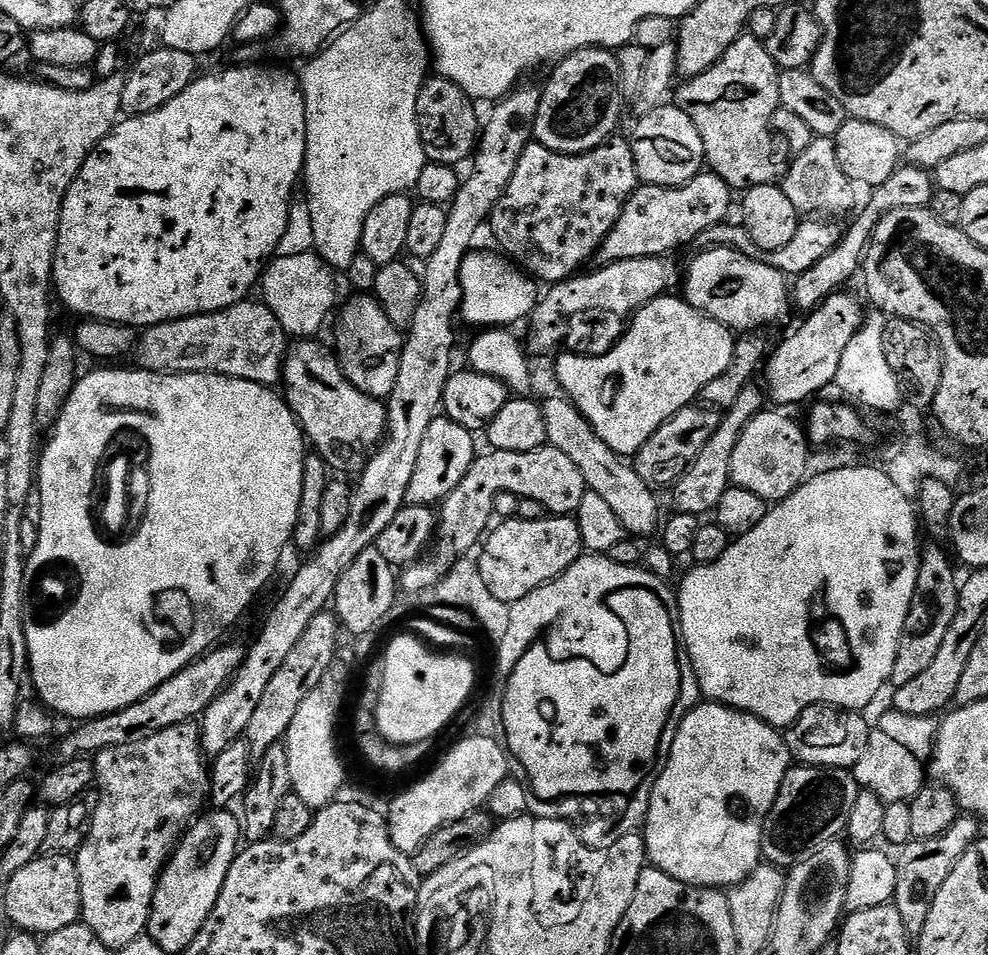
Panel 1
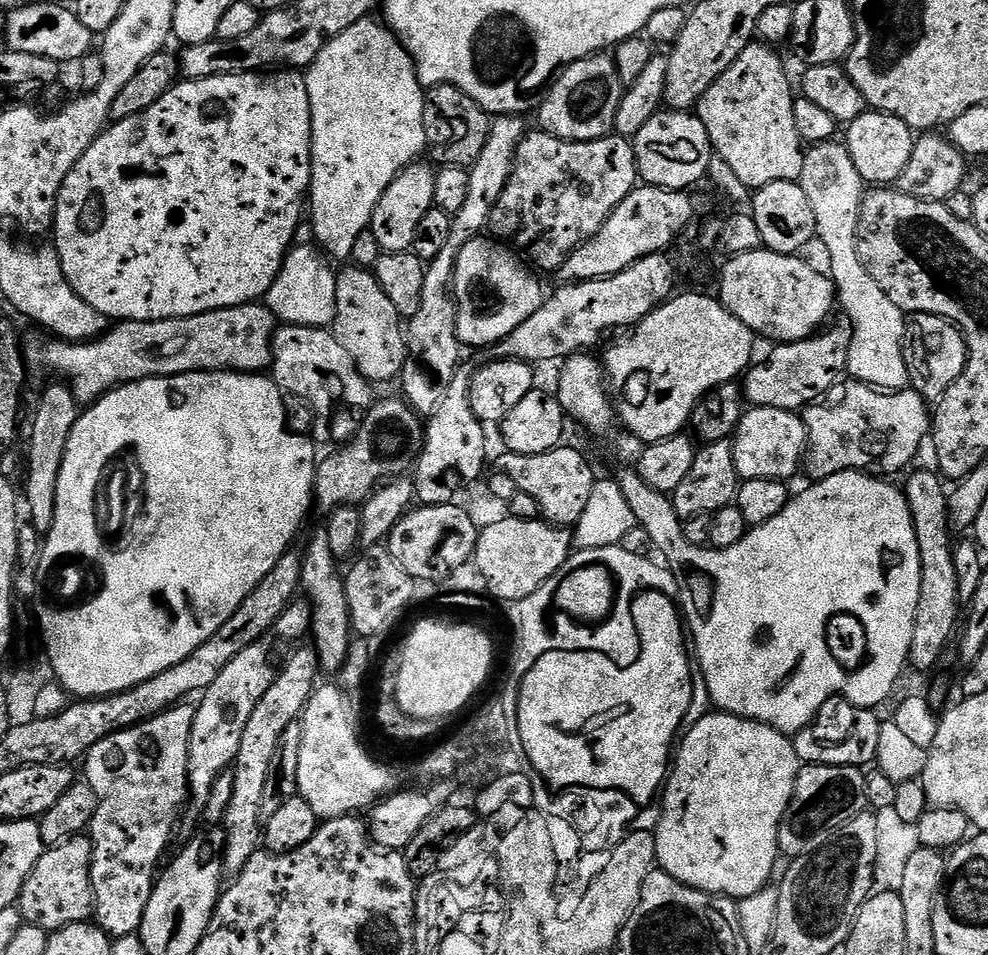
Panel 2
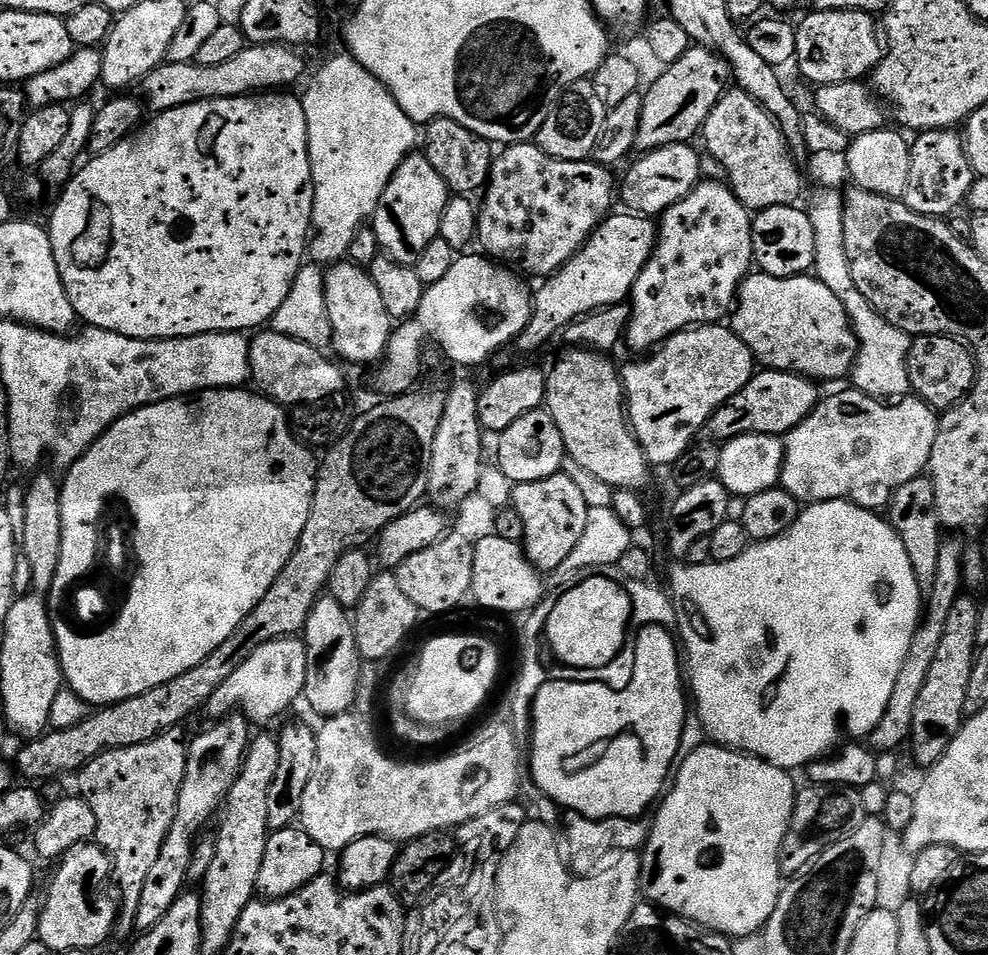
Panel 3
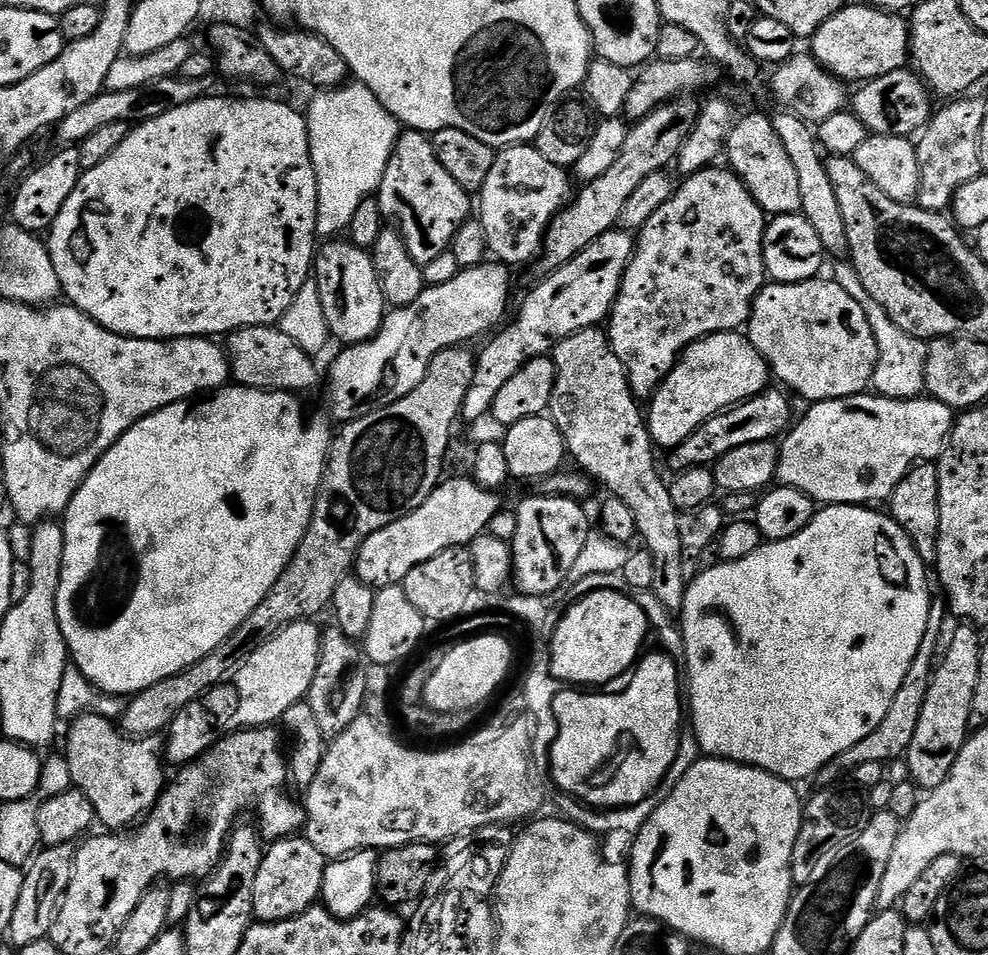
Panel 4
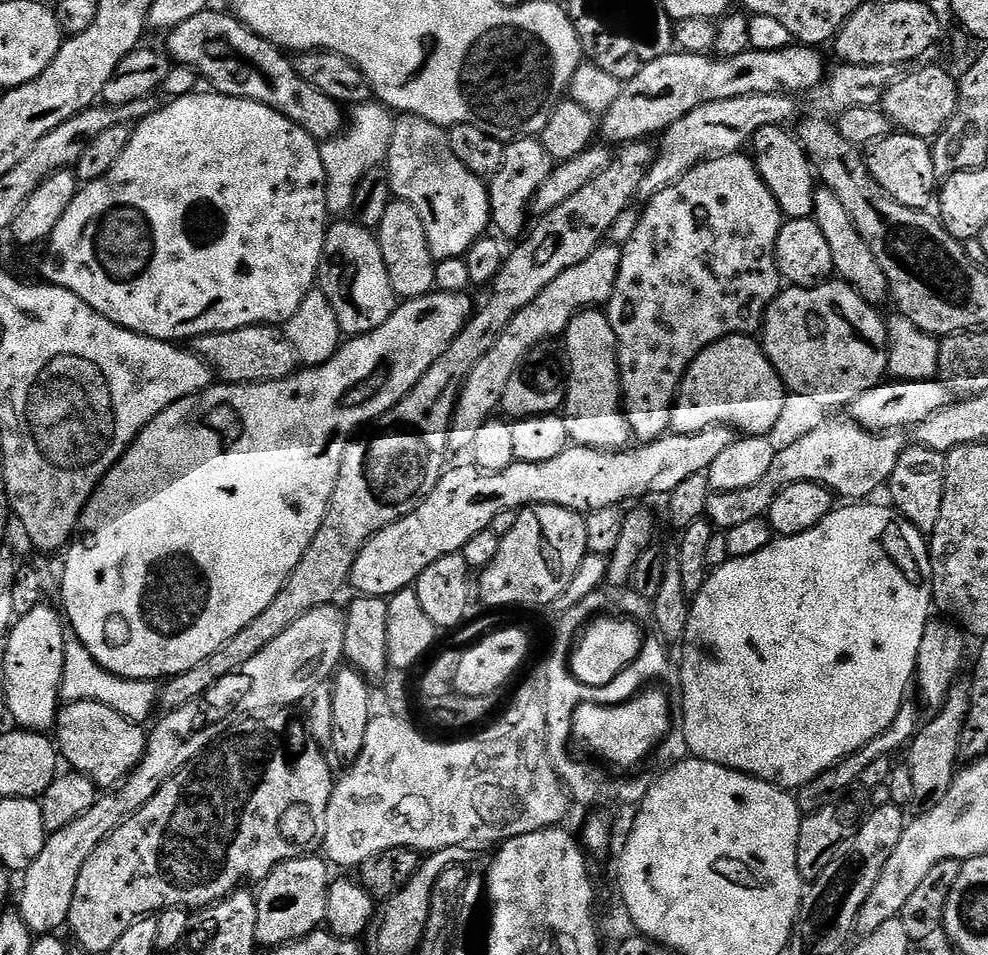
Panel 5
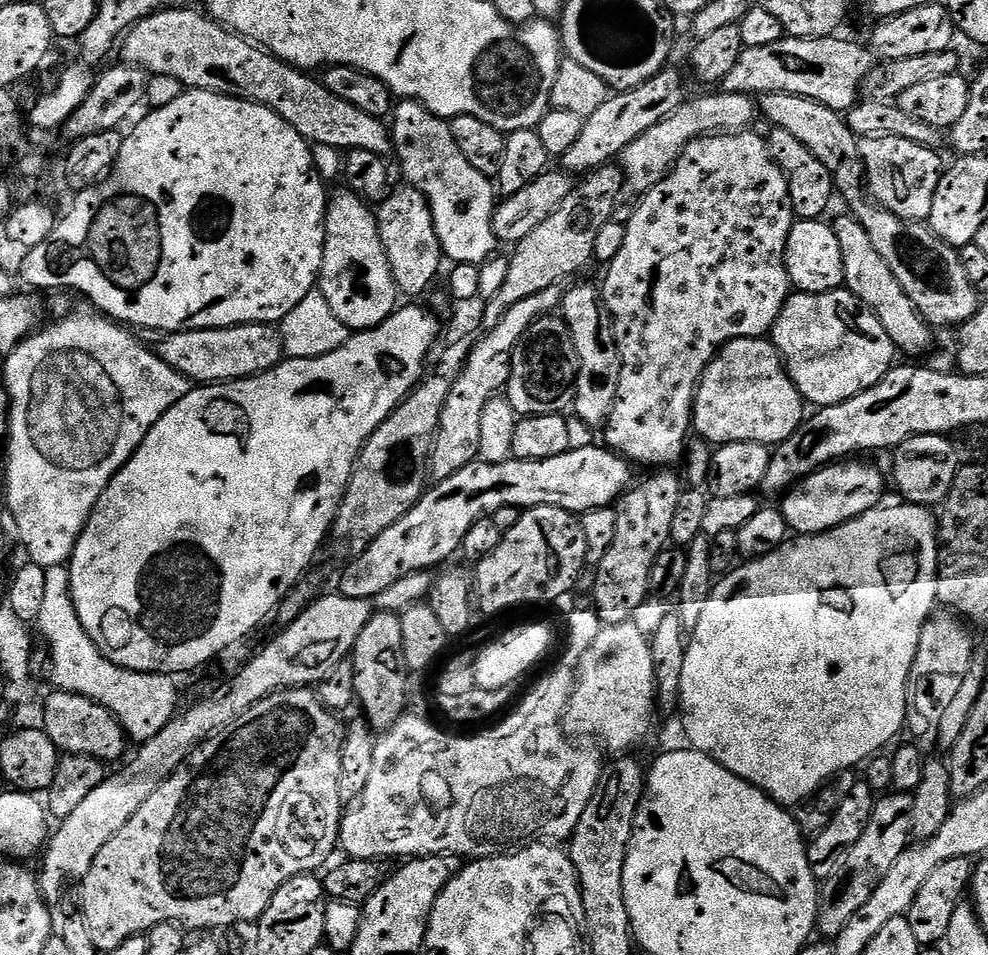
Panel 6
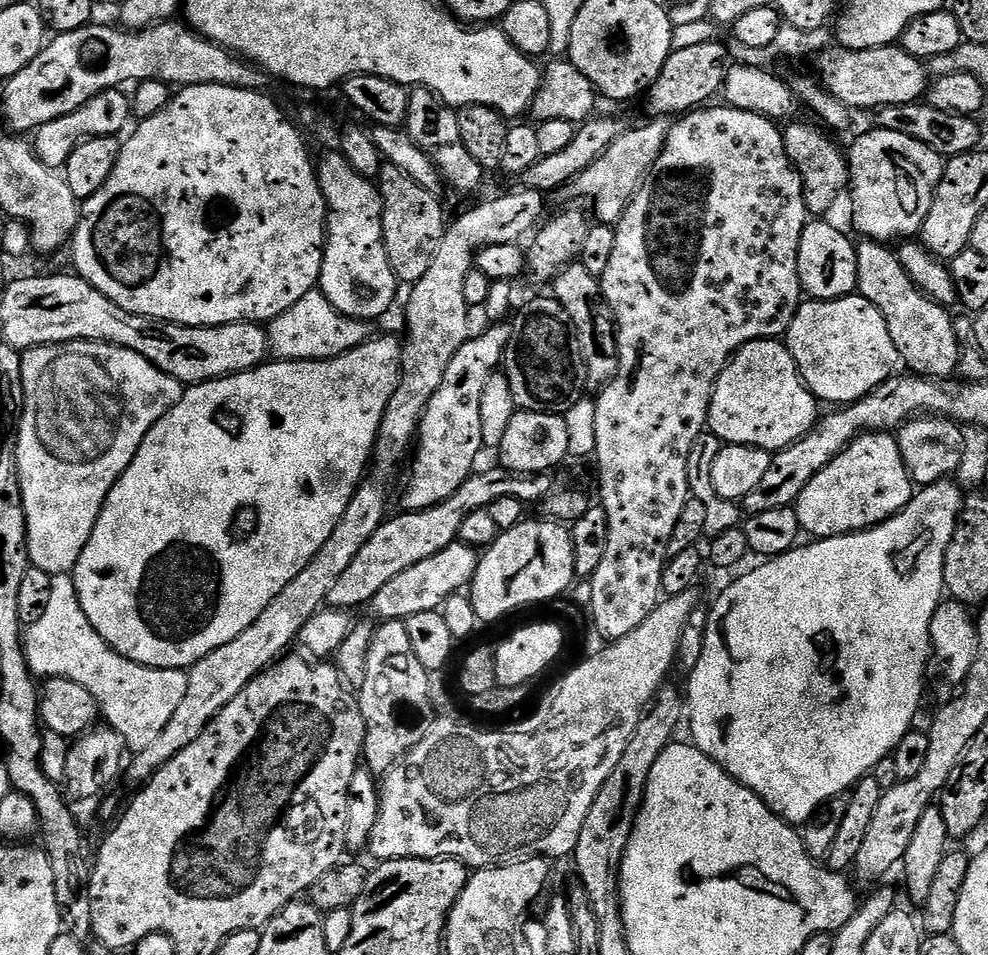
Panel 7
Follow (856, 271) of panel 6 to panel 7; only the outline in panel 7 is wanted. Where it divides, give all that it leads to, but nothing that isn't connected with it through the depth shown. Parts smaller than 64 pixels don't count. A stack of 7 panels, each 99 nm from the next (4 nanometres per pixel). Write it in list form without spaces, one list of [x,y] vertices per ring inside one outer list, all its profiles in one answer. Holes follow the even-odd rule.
[[[864,242],[857,247],[859,295],[880,311],[890,338],[894,338],[897,357],[908,363],[907,371],[920,378],[944,382],[947,376],[955,374],[960,364],[960,340],[948,313],[951,311],[928,299],[906,274],[897,253],[888,248],[891,247],[880,242]]]

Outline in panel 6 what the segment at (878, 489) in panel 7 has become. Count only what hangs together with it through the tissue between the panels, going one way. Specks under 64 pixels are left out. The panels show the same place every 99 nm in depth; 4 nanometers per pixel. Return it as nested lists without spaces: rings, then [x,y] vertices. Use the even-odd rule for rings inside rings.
[[[859,459],[829,464],[810,474],[795,488],[788,491],[782,500],[782,511],[789,529],[801,536],[817,536],[819,532],[828,532],[842,526],[871,508],[877,507],[884,496],[886,476],[872,464],[859,464]]]

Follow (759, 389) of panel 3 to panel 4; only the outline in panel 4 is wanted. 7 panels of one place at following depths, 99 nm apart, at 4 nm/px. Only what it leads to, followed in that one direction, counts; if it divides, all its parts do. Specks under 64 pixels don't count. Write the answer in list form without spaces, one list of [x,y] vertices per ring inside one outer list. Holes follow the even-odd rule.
[[[769,387],[759,396],[744,400],[726,412],[719,412],[702,426],[698,426],[690,434],[690,438],[686,438],[686,442],[679,444],[671,453],[673,469],[712,466],[723,456],[730,454],[730,450],[738,450],[738,446],[750,446],[750,442],[775,441],[781,434],[787,433],[793,423],[792,404],[788,401],[789,393],[775,387]]]

